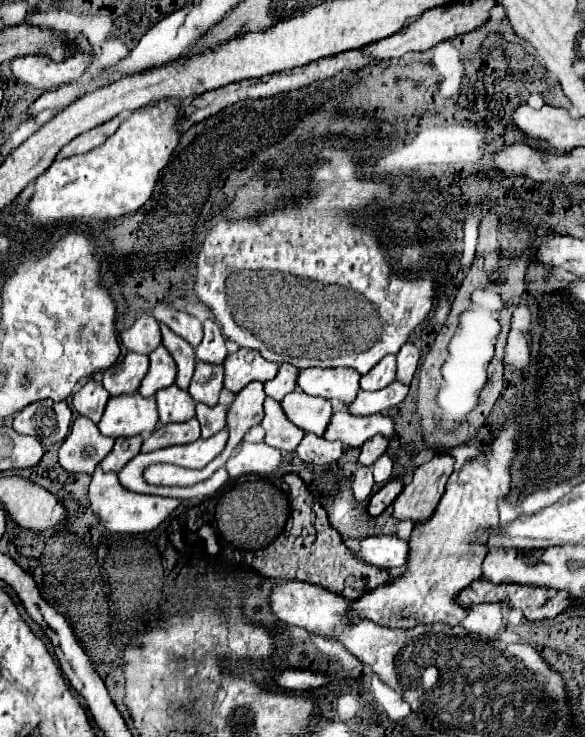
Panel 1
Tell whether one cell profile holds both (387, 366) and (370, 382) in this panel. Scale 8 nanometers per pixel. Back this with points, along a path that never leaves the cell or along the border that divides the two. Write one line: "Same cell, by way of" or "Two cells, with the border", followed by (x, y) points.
Same cell, by way of (374, 380)

